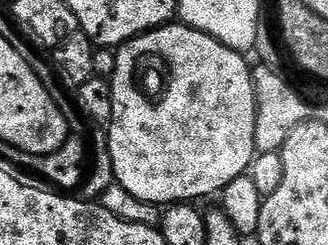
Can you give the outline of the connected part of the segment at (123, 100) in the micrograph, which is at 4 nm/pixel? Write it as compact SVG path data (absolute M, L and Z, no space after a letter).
M182 24L159 26L148 30L146 34L138 34L133 40L124 42L118 47L115 59L117 68L111 77L113 92L113 116L109 123L111 131L107 134L107 150L111 153L111 170L115 173L114 181L125 192L137 196L137 200L153 202L163 208L168 204L191 204L195 198L207 198L210 194L218 195L230 182L244 177L250 171L251 161L257 153L255 149L255 133L257 132L257 100L255 99L255 76L253 66L246 62L244 55L233 48L225 48L213 36L205 36L205 32L197 32Z

